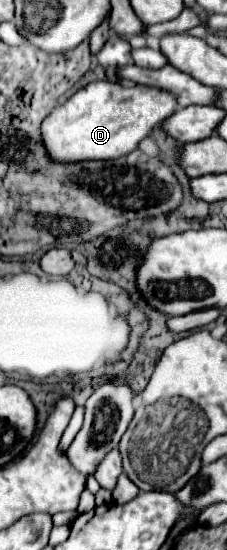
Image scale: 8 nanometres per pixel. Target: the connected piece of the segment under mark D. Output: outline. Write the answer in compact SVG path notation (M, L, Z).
M92 82L80 88L64 104L56 106L40 124L40 140L48 160L60 164L76 164L90 160L122 158L138 148L150 132L172 116L176 100L162 90L148 86L122 88L110 82Z

